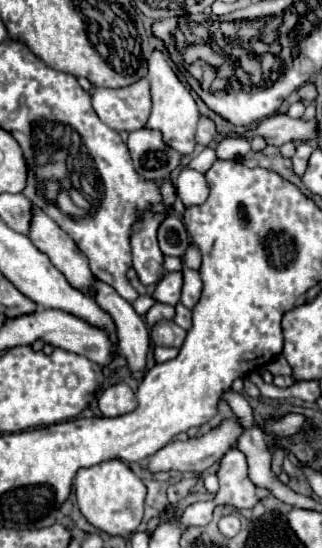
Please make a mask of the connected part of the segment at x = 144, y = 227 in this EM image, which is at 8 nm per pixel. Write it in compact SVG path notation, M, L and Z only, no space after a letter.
M149 210L139 218L131 230L131 248L133 248L133 268L141 284L157 284L163 276L163 252L157 244L157 224L167 214L151 214Z

